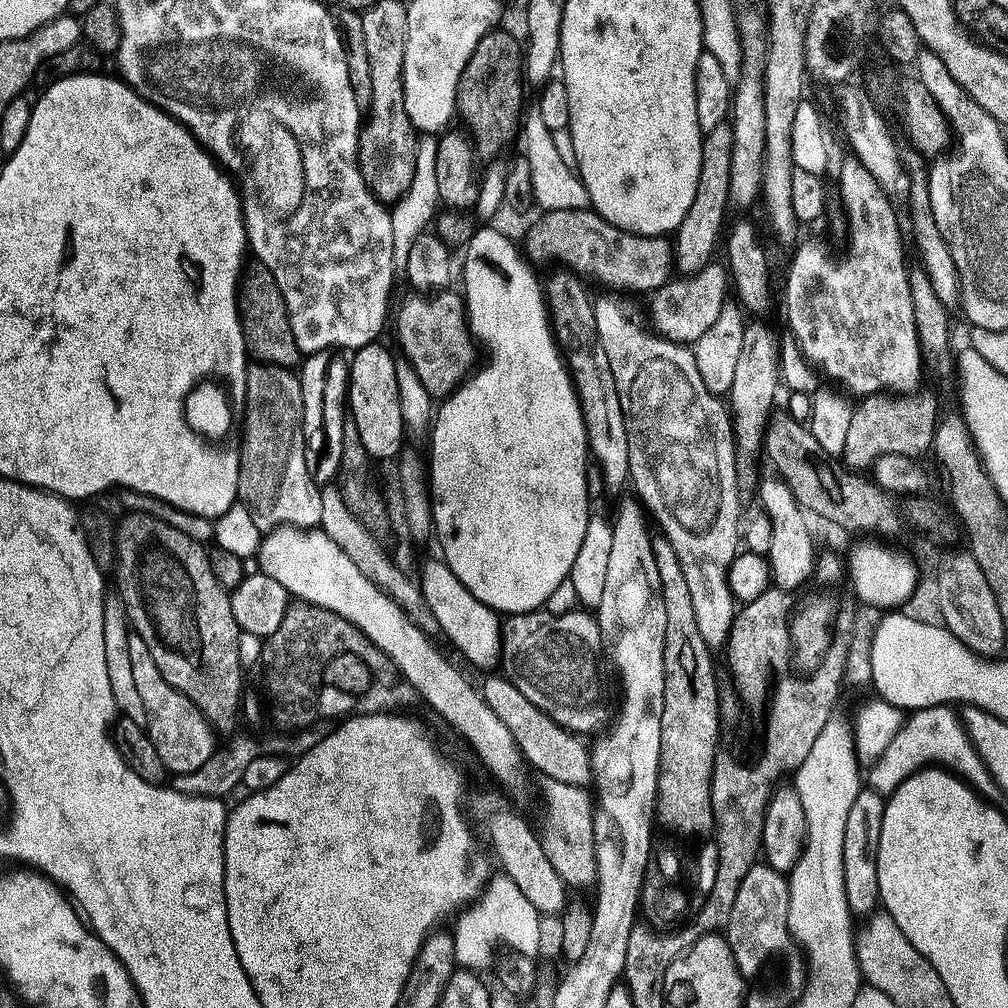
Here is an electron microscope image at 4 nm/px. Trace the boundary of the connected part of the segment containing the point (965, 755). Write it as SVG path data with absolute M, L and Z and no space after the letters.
M949 705L919 709L907 719L907 724L896 736L890 748L883 754L880 761L871 767L869 787L881 796L890 798L906 781L932 765L956 773L980 797L993 798L992 796L999 795L996 780L981 760L972 739L968 736L963 719Z

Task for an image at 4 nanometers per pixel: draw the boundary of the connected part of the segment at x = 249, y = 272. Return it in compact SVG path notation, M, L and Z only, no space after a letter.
M253 259L240 277L238 293L240 325L244 328L244 348L252 351L251 359L262 364L296 370L301 367L302 353L294 342L294 326L290 326L290 310L286 310L286 298L278 290L278 282L268 267Z

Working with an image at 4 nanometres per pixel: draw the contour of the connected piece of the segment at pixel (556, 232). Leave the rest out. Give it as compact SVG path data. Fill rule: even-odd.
M558 210L543 213L540 224L527 229L526 256L537 265L557 260L585 281L597 280L604 290L616 294L648 292L654 294L665 288L674 276L674 244L671 239L659 241L654 236L635 236L606 222L594 210Z

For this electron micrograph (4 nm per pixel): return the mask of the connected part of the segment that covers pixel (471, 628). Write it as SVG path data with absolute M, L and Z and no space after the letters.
M437 562L430 564L424 570L422 579L424 601L436 617L439 631L448 635L448 640L462 652L472 663L480 668L492 668L502 660L502 620L497 613L486 607L458 578L449 570L447 564Z

